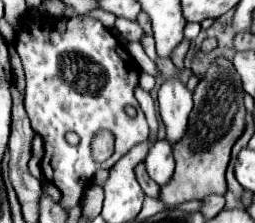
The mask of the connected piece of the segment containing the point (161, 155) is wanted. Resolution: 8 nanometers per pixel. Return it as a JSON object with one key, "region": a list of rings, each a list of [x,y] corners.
{"region":[[[159,139],[159,141],[151,147],[145,163],[147,163],[147,173],[149,173],[149,177],[151,177],[157,185],[169,183],[169,179],[171,179],[171,175],[173,175],[173,171],[175,171],[175,159],[173,159],[173,149],[171,149],[171,145],[169,145],[167,141],[161,141],[161,139]]]}

